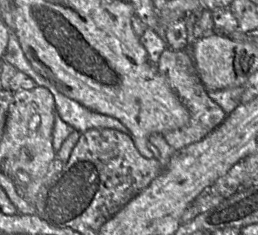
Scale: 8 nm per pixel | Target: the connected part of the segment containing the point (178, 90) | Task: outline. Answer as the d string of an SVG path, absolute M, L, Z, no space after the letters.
M167 48L162 52L155 66L166 78L169 86L177 94L190 114L190 120L187 126L162 134L165 141L172 148L179 150L202 140L223 122L226 113L208 95L206 88L197 74L192 56L188 50L174 51Z

